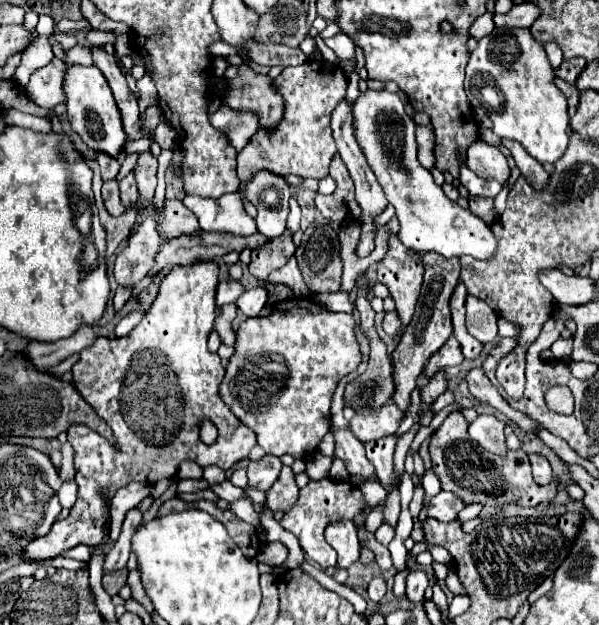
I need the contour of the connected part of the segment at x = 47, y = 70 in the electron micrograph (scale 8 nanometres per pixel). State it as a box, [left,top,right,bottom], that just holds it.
[25,58,65,108]

